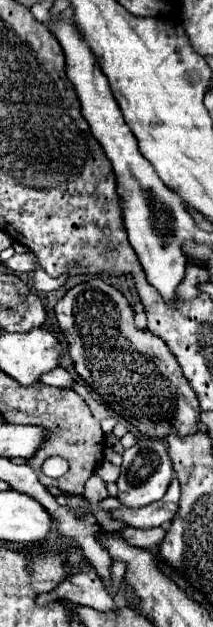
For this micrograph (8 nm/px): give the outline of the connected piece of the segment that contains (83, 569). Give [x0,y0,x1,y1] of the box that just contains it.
[38,549,116,611]

